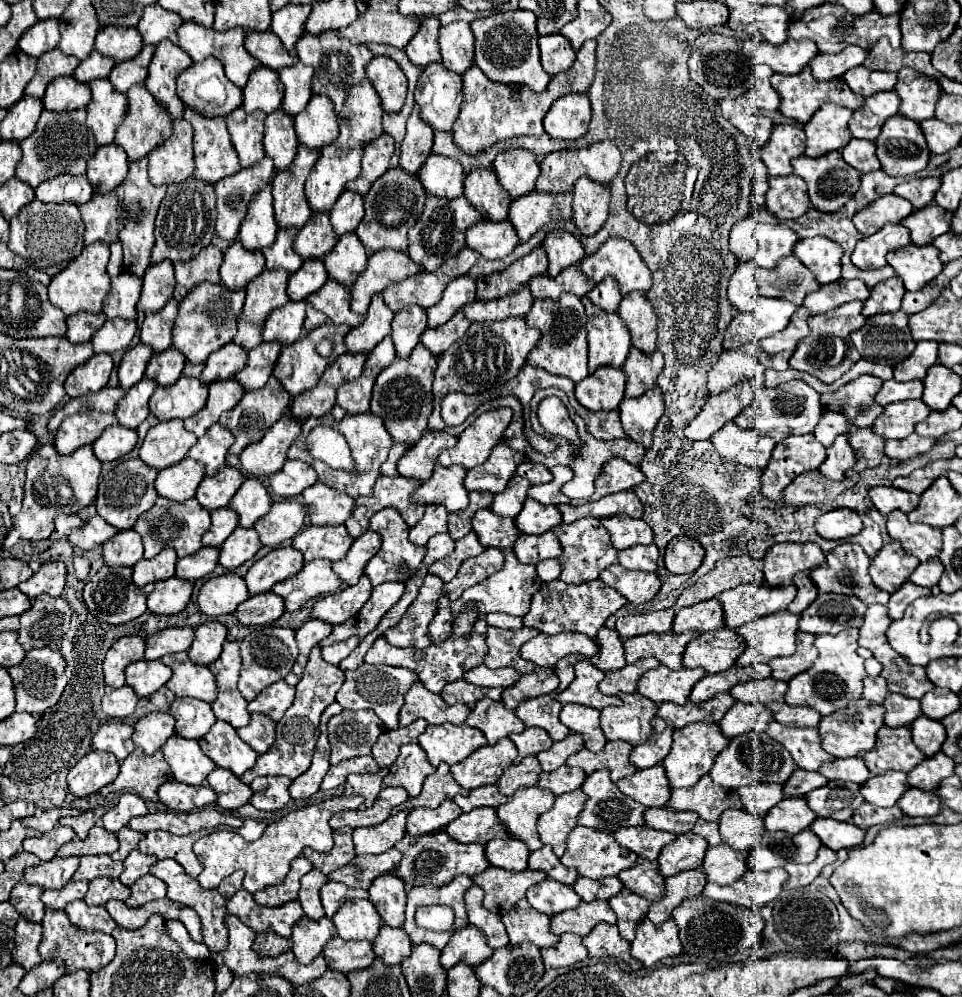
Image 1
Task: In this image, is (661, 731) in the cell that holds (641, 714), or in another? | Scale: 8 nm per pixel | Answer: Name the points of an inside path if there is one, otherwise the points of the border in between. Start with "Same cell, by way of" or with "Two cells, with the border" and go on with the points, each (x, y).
Two cells, with the border (633, 747), (639, 746), (640, 744), (644, 744), (644, 742), (646, 742), (646, 740), (648, 740), (648, 738), (652, 735), (651, 721), (656, 717)

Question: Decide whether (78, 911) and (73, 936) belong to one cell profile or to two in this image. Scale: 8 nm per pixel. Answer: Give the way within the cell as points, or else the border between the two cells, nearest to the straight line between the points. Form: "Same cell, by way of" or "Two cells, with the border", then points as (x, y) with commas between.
Two cells, with the border (64, 909), (72, 924), (75, 924), (75, 927), (80, 928), (81, 931), (100, 931), (111, 934)

